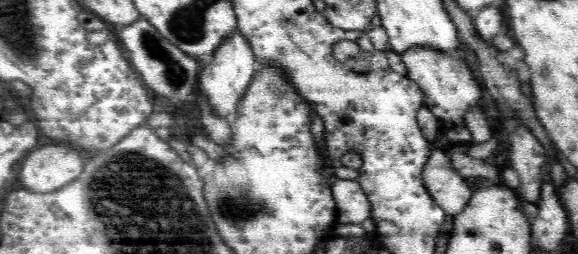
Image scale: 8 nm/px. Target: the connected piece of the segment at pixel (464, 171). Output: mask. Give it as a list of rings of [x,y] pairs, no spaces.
[[[450,144],[447,153],[455,172],[464,179],[474,179],[477,176],[484,178],[497,178],[495,168],[481,158],[471,158],[466,155],[471,144]]]

